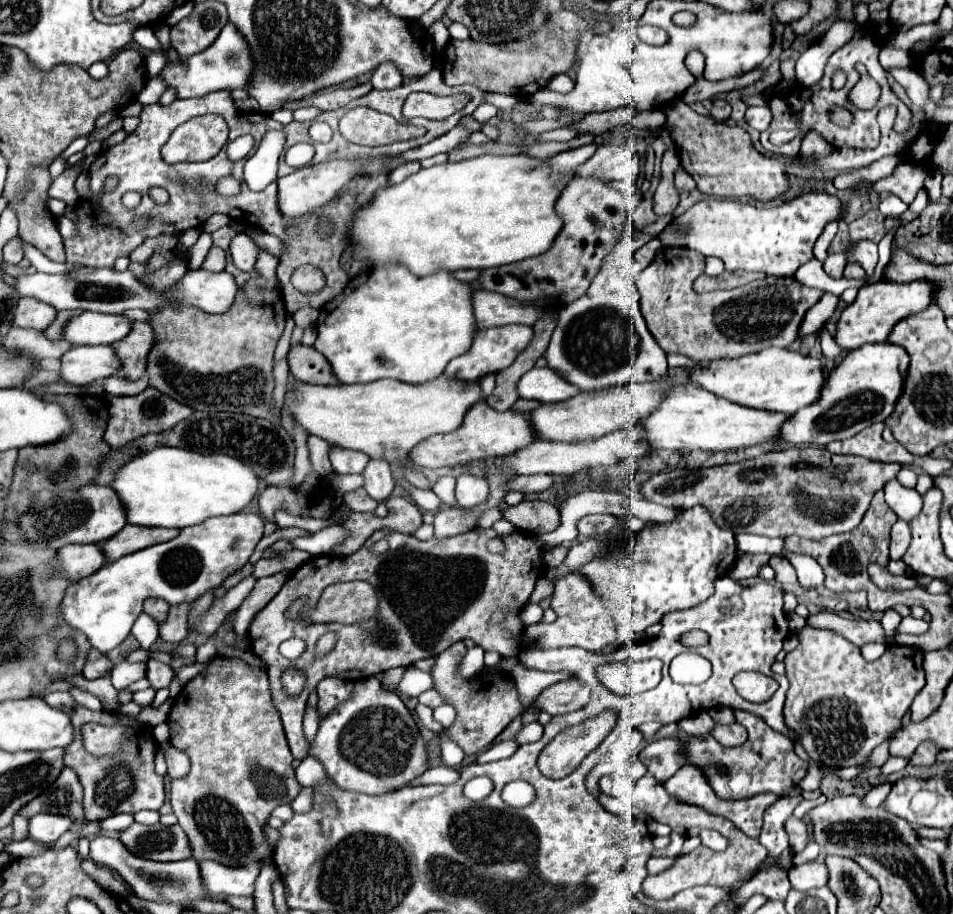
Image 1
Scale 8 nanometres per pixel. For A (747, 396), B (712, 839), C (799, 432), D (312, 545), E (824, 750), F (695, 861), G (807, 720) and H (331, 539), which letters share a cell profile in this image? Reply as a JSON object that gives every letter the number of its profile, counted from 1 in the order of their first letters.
{"A":1,"B":2,"C":3,"D":4,"E":5,"F":6,"G":5,"H":4}

